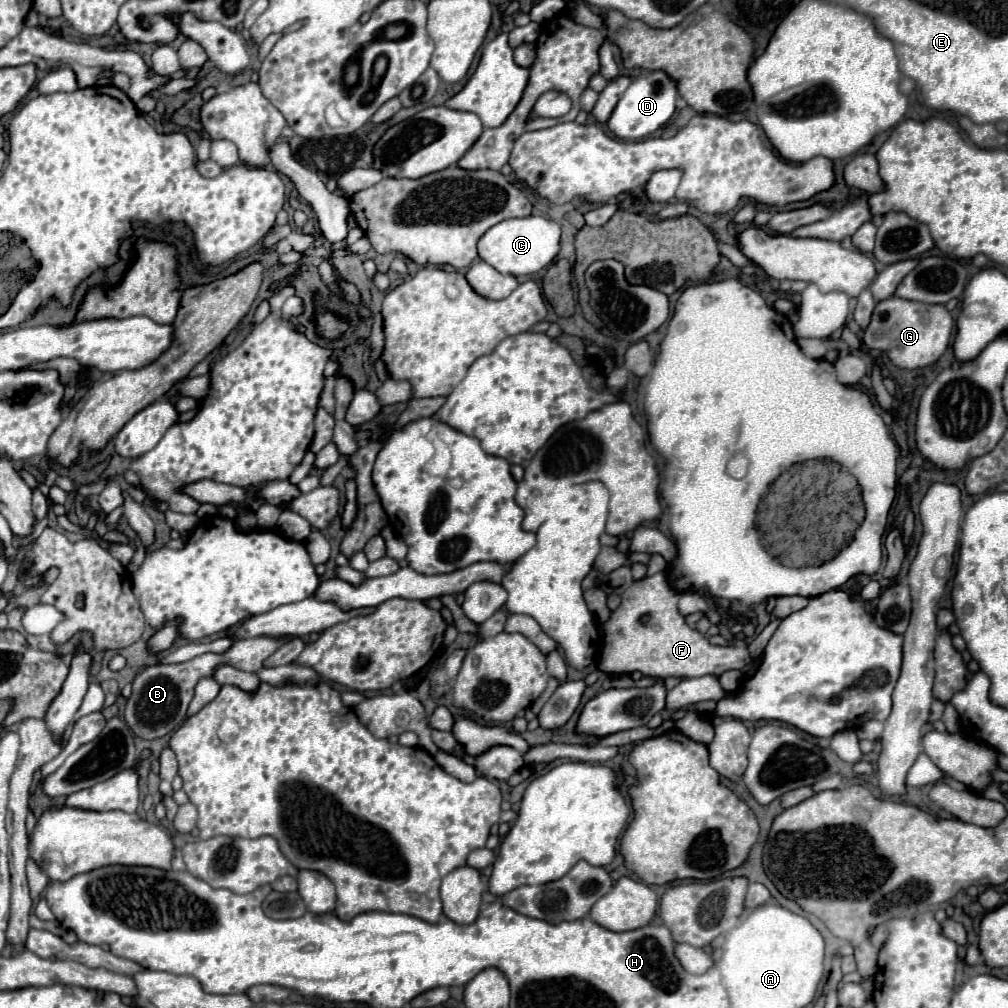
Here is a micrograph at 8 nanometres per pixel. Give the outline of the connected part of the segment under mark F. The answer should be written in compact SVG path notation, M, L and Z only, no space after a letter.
M665 572L645 576L633 582L621 596L619 608L611 614L603 628L603 650L597 668L607 674L643 672L645 676L705 676L723 674L725 670L741 670L751 662L747 646L713 646L701 632L685 622L677 610L679 594L669 584Z

